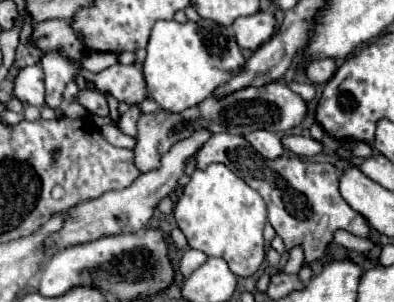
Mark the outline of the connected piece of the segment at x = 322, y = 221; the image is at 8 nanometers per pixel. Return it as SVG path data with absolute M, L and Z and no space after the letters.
M213 134L195 154L195 168L199 170L205 170L213 162L225 164L263 196L269 224L275 228L277 236L283 238L285 250L289 252L291 248L301 246L305 250L305 262L313 262L313 258L315 262L325 258L337 230L347 230L359 238L371 238L369 222L341 198L339 176L333 164L305 162L301 158L285 156L269 160L257 154L243 136L233 134Z

